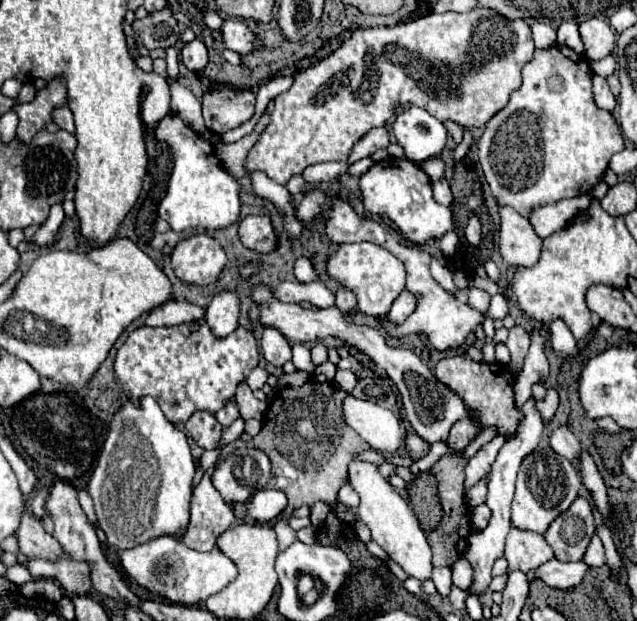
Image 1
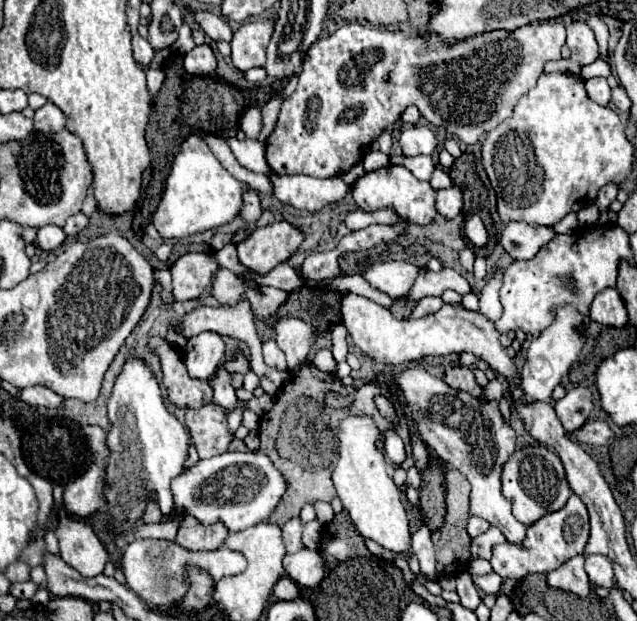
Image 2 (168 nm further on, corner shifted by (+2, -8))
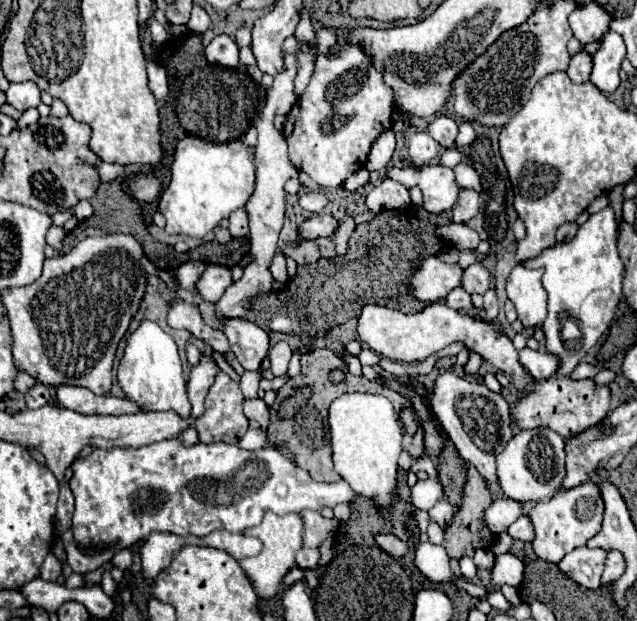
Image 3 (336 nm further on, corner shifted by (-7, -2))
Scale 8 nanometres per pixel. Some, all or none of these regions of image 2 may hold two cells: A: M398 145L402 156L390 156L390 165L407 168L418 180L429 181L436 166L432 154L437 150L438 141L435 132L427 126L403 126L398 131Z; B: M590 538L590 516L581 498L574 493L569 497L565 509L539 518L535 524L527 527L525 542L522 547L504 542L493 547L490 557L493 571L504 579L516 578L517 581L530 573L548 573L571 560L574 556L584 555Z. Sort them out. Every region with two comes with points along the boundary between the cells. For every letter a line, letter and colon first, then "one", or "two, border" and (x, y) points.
A: two, border (403, 155), (417, 155), (430, 155)
B: one

